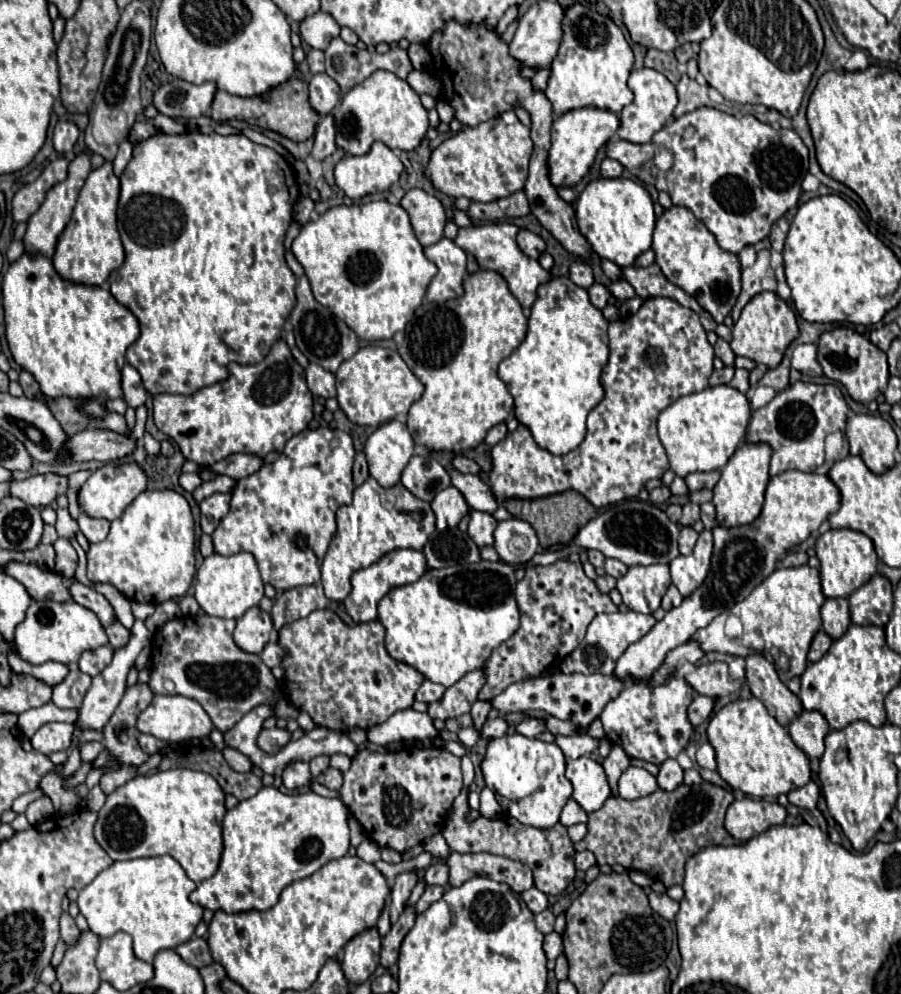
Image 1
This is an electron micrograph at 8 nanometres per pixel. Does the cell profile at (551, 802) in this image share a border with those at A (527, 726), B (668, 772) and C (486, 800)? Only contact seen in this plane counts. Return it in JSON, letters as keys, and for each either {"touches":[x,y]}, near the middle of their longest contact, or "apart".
{"A":{"touches":[525,735]},"B":"apart","C":{"touches":[495,798]}}

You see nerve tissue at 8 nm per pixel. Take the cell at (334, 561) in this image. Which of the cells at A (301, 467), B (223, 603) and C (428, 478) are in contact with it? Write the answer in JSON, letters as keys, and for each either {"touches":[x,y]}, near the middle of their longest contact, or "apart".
{"A":{"touches":[335,532]},"B":"apart","C":{"touches":[413,493]}}

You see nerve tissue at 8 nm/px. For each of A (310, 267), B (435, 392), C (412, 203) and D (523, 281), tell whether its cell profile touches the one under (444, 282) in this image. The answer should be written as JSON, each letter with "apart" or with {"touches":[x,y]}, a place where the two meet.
{"A":{"touches":[435,267]},"B":{"touches":[450,299]},"C":{"touches":[433,243]},"D":{"touches":[460,247]}}

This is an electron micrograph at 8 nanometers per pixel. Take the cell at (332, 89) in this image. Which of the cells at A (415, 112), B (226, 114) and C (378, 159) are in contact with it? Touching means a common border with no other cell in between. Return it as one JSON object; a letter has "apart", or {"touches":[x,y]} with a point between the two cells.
{"A":{"touches":[337,104]},"B":{"touches":[310,103]},"C":"apart"}

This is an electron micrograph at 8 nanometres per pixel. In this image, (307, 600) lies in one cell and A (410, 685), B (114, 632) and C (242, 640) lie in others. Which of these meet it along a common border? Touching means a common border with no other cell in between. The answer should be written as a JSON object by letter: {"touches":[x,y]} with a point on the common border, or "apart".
{"A":{"touches":[301,617]},"B":"apart","C":{"touches":[272,621]}}

